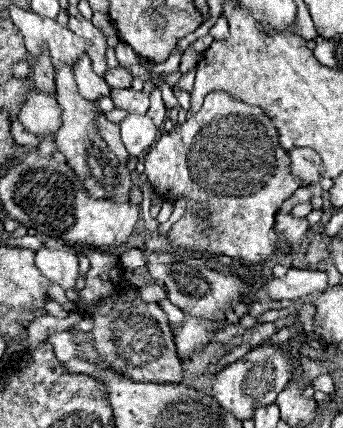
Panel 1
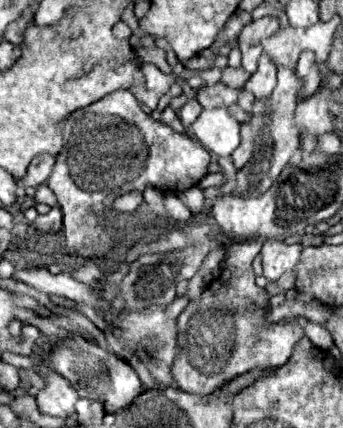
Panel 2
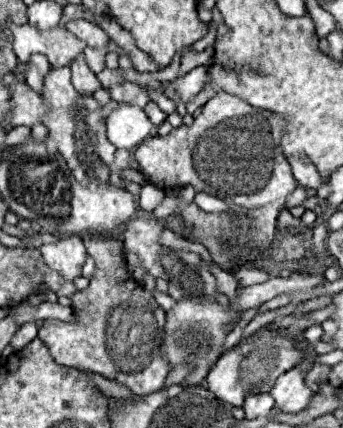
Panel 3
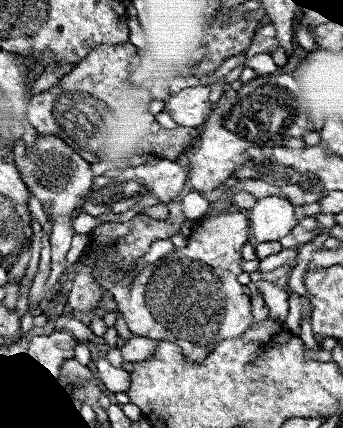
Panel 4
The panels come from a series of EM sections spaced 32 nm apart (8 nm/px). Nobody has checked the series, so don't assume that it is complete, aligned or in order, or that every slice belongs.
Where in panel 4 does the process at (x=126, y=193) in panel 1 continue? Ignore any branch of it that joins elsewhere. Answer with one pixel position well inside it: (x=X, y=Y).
(x=307, y=176)

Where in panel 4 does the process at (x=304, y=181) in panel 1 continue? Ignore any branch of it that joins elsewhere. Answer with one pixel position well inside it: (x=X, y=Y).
(x=139, y=349)

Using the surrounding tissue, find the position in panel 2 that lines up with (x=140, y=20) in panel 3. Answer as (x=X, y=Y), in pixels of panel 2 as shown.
(x=207, y=16)

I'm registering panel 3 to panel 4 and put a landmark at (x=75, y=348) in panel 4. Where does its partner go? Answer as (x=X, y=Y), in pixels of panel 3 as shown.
(x=336, y=229)

